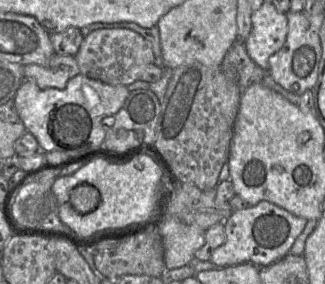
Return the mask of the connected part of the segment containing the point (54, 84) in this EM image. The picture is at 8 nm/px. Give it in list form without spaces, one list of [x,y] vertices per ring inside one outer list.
[[[54,54],[46,65],[23,65],[25,80],[31,80],[40,88],[64,89],[69,79],[80,74],[74,56]]]

